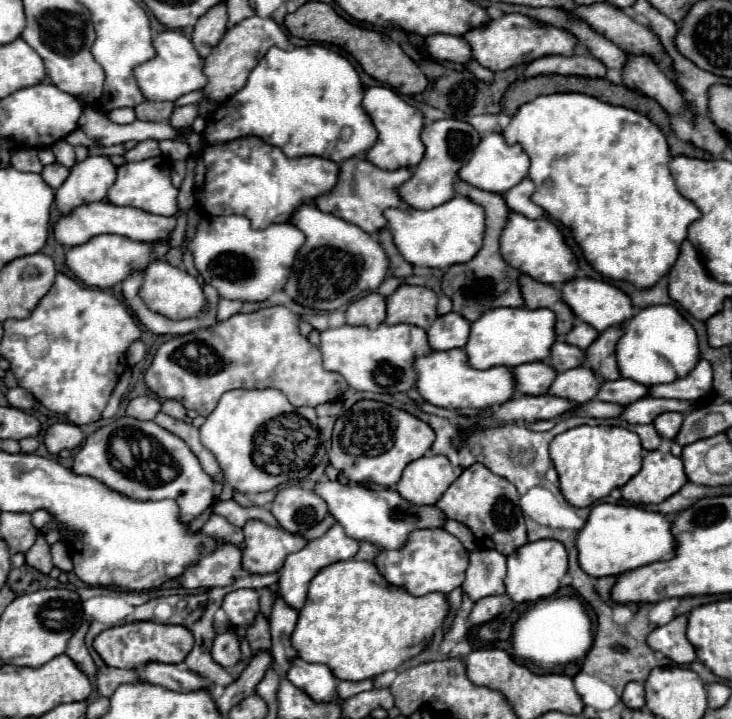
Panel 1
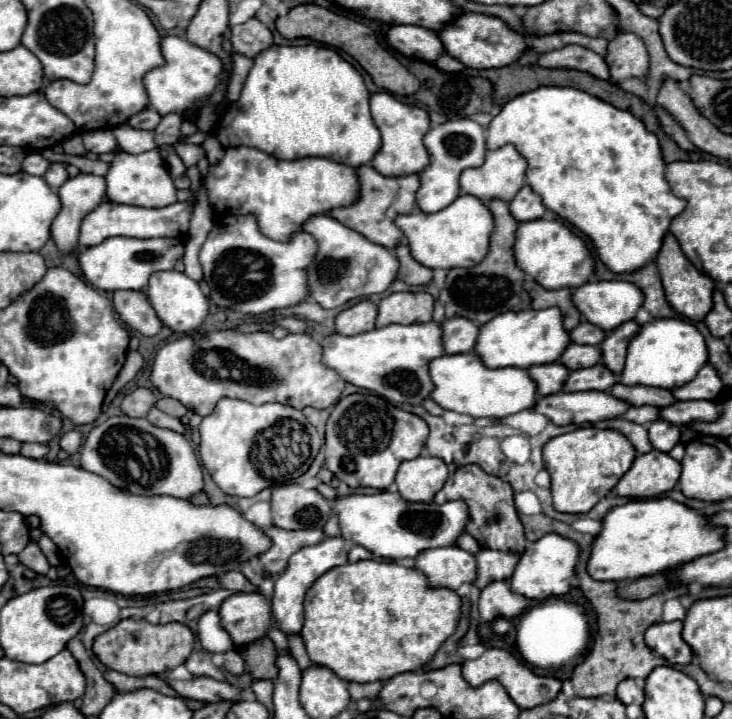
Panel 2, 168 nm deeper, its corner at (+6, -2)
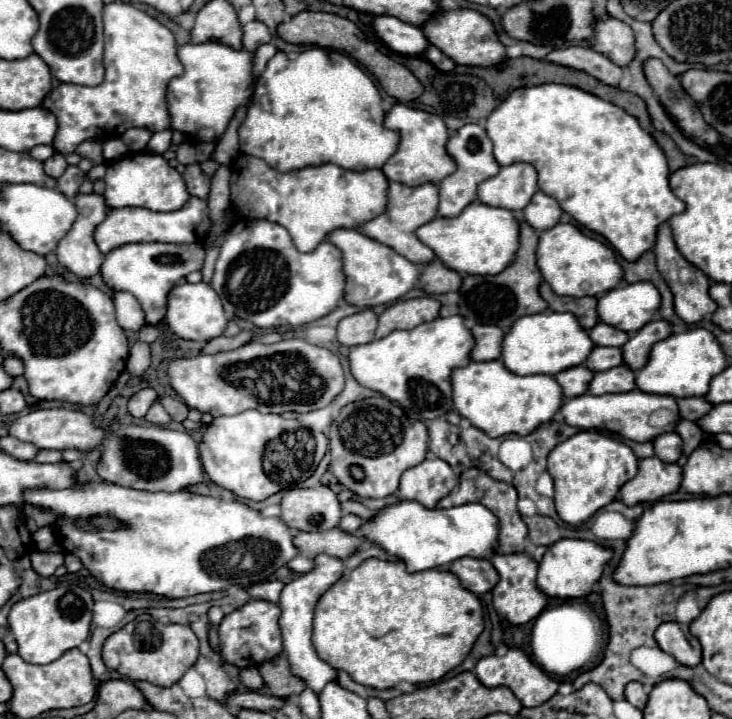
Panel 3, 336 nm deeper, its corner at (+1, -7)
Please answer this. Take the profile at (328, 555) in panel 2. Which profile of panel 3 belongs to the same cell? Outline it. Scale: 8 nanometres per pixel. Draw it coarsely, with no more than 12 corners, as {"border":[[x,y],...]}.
{"border":[[345,561],[315,567],[281,591],[279,627],[293,675],[315,693],[335,681],[311,643],[313,609]]}

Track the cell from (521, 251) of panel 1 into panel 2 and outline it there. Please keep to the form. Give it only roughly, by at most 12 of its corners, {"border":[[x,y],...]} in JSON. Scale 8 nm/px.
{"border":[[562,220],[516,230],[518,266],[548,290],[578,288],[596,266]]}

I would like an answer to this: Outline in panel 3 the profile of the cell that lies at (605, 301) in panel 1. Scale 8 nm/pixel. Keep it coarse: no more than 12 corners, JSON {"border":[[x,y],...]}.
{"border":[[651,283],[617,285],[599,297],[599,319],[635,333],[659,309]]}

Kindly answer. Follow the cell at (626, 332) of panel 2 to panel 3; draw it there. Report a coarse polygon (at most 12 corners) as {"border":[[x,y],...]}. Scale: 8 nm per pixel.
{"border":[[663,319],[647,323],[621,347],[625,365],[639,371],[649,349],[671,335]]}

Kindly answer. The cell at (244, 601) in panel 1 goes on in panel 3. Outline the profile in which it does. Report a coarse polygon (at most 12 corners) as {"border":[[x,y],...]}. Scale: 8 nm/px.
{"border":[[249,601],[219,625],[221,657],[257,667],[283,651],[279,607]]}

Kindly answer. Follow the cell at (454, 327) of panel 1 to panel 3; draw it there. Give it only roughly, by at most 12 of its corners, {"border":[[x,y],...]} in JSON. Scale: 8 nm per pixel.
{"border":[[475,325],[471,335],[473,361],[501,355],[503,331],[495,325]]}

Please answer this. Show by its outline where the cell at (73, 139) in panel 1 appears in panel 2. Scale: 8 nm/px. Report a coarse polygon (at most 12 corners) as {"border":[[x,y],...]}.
{"border":[[112,130],[82,134],[84,148],[94,154],[116,152]]}

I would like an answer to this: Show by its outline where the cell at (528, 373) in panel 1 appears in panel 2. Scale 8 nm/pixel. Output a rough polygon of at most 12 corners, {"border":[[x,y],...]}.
{"border":[[542,364],[528,368],[540,396],[562,390],[570,370]]}

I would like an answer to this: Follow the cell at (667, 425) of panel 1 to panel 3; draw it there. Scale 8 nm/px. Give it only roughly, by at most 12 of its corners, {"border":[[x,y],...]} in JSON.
{"border":[[663,433],[653,439],[655,455],[675,463],[681,455],[681,437]]}

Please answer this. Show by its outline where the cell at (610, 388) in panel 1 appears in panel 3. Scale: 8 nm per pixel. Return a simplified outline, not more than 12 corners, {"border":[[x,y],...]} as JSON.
{"border":[[703,397],[677,399],[681,419],[697,421],[713,407]]}

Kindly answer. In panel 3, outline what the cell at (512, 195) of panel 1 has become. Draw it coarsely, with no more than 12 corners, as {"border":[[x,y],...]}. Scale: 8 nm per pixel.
{"border":[[537,191],[523,219],[537,231],[559,223],[563,211],[553,197]]}

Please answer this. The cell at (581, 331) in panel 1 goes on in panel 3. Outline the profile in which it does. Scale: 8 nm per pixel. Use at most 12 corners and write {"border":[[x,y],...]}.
{"border":[[607,323],[589,331],[595,345],[623,347],[629,335]]}

